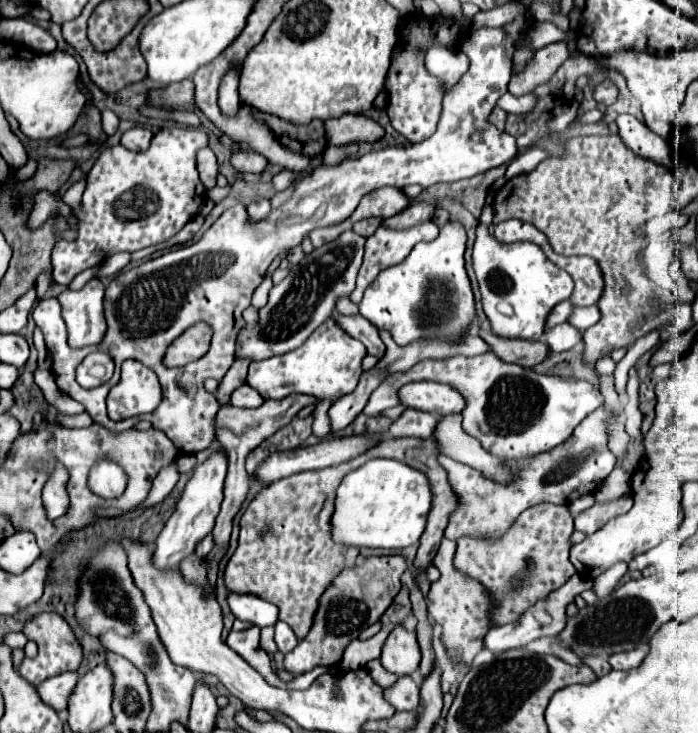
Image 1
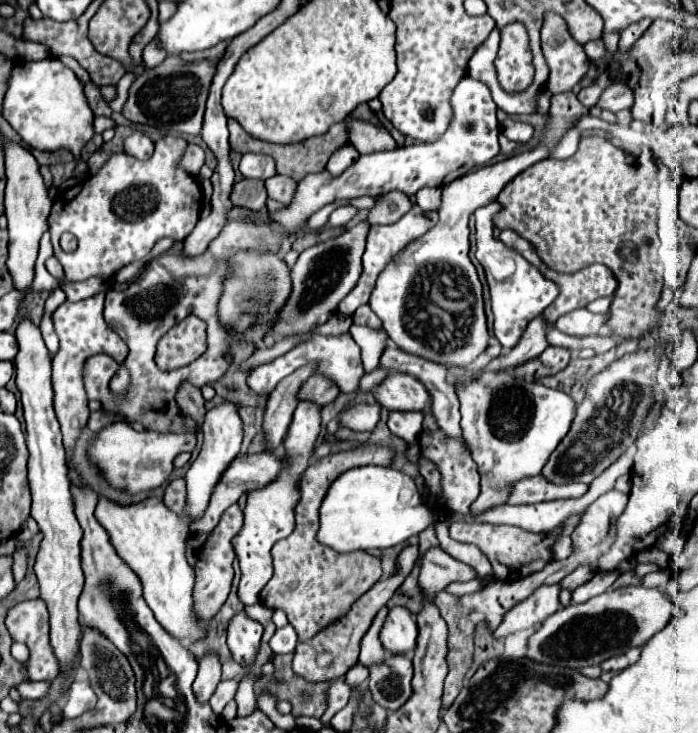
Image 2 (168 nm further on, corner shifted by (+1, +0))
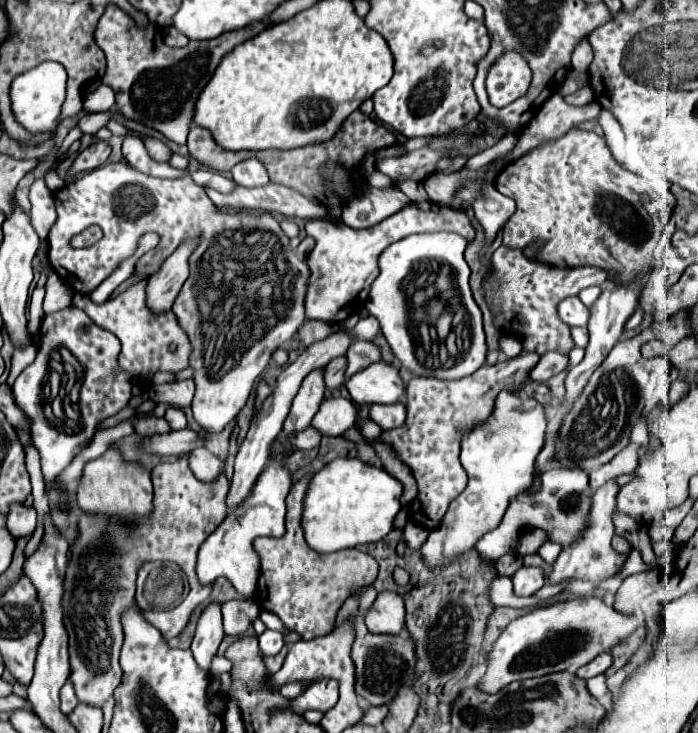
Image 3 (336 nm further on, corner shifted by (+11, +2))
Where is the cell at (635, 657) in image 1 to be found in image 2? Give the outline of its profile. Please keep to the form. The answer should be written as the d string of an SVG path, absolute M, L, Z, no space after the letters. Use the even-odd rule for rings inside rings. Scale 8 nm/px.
M612 656L610 660L606 660L606 662L602 662L602 670L614 670L614 672L620 672L620 670L624 670L624 668L628 668L628 658L626 656Z

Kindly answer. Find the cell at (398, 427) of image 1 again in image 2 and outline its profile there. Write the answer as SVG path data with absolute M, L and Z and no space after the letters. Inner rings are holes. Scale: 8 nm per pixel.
M390 412L388 428L392 434L396 434L404 442L412 444L418 440L418 434L422 432L420 430L422 420L424 420L422 412Z

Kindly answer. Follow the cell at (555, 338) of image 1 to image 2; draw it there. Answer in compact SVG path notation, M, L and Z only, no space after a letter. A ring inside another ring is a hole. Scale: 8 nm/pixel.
M578 308L578 310L572 310L570 314L564 314L556 322L556 328L570 336L592 336L600 332L600 328L608 322L608 318L610 318L610 312L594 314L594 312L588 312L586 308Z

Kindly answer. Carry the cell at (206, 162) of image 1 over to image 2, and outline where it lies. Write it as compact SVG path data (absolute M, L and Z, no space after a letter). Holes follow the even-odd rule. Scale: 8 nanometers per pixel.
M188 144L182 158L180 158L180 162L178 162L178 166L184 168L188 174L198 176L202 164L204 164L204 150L196 144Z

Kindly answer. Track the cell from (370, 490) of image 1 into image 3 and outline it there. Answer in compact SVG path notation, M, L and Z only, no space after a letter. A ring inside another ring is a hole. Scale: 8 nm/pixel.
M336 458L316 472L308 484L302 516L304 538L316 552L338 552L380 542L394 530L400 496L402 484L384 468L370 466L358 458Z

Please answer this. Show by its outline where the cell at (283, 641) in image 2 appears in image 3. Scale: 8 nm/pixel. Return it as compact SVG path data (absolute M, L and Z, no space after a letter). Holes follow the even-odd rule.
M266 630L264 634L258 636L258 640L260 640L260 652L264 656L274 656L284 646L284 636L280 632L276 632L276 630Z

